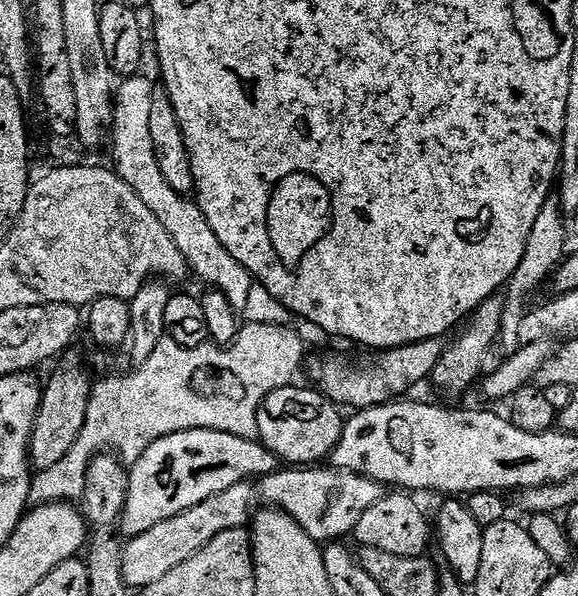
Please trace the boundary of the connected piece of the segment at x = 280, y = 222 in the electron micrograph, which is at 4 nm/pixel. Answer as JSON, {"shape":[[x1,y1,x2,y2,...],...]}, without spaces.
{"shape":[[290,168,286,176,278,176,278,180,270,184,270,192,266,192,266,220,262,220,262,228,266,228,266,240,270,240,274,260,278,260,278,268,282,268,282,272,298,276,298,272,306,268,306,260,314,260,314,252,318,252,318,248,334,236,334,224,338,224,334,188,330,188,318,172,310,172,310,168]]}

